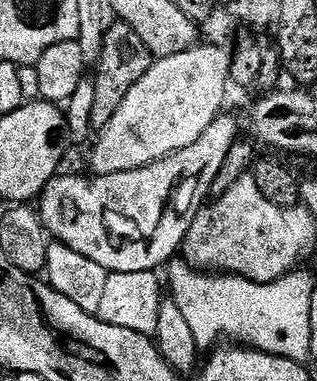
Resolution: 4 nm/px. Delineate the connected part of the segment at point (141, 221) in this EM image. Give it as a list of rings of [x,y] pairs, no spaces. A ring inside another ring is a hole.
[[[223,113],[200,133],[200,137],[196,137],[196,141],[192,141],[192,145],[188,145],[188,149],[180,149],[147,167],[94,175],[90,179],[59,173],[41,193],[42,223],[57,242],[68,245],[68,249],[76,249],[76,253],[88,257],[88,261],[96,261],[96,265],[108,273],[157,272],[158,267],[165,268],[181,252],[188,229],[192,229],[192,221],[211,198],[210,190],[216,181],[216,173],[220,173],[228,157],[228,149],[232,149],[239,138],[237,121],[229,113]]]

